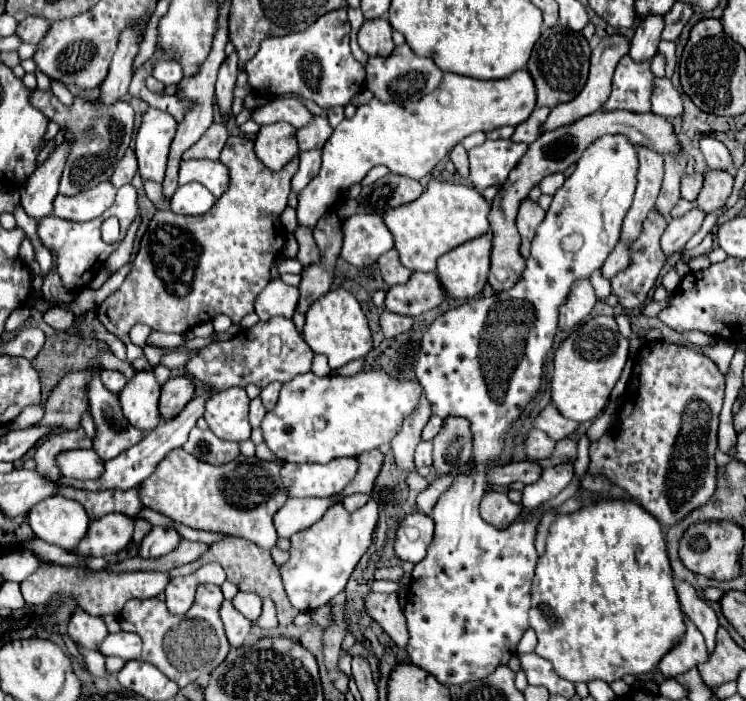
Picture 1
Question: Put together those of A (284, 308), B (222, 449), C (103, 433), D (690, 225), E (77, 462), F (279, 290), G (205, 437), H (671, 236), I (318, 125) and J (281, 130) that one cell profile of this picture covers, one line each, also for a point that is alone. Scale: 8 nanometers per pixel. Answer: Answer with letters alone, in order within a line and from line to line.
A F
B G
C
D H
E
I
J

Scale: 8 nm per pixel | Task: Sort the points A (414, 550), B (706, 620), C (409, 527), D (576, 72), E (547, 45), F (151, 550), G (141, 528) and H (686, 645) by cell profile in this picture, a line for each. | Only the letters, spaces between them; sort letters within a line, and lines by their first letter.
A C
B
D E
F
G
H

